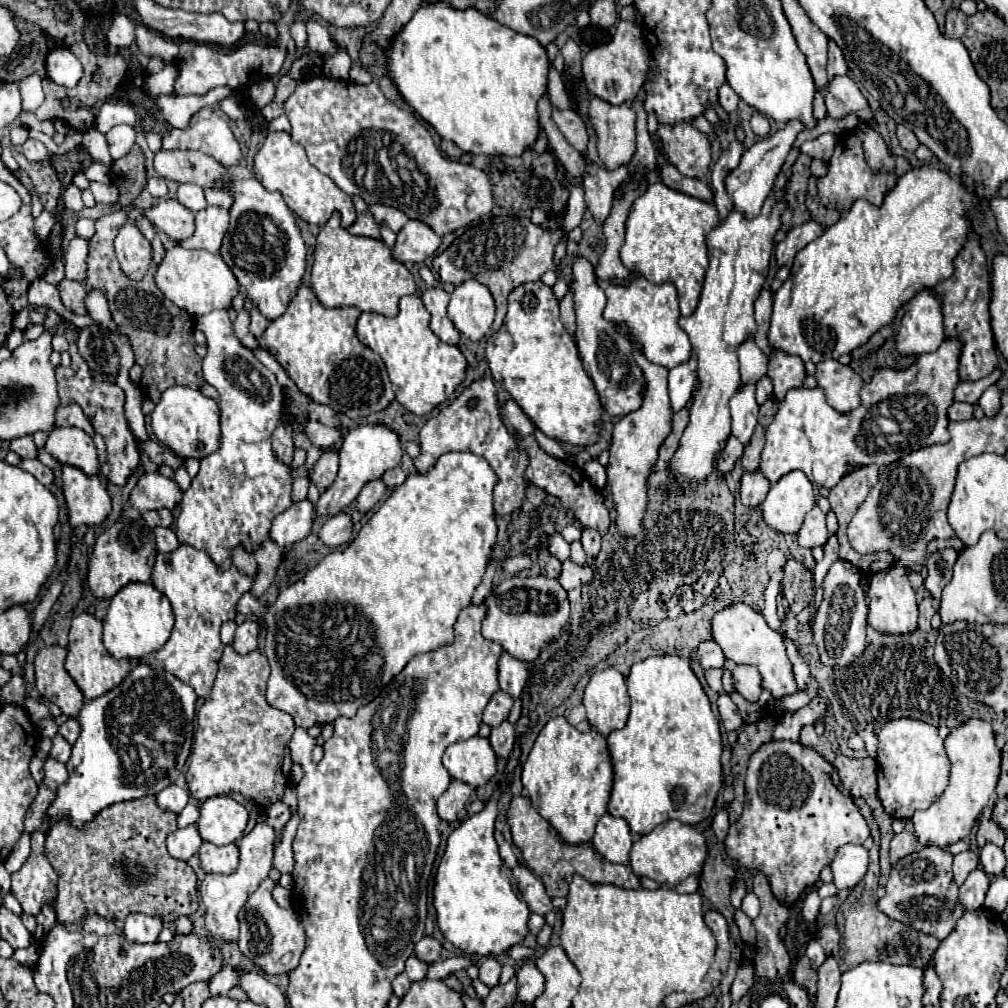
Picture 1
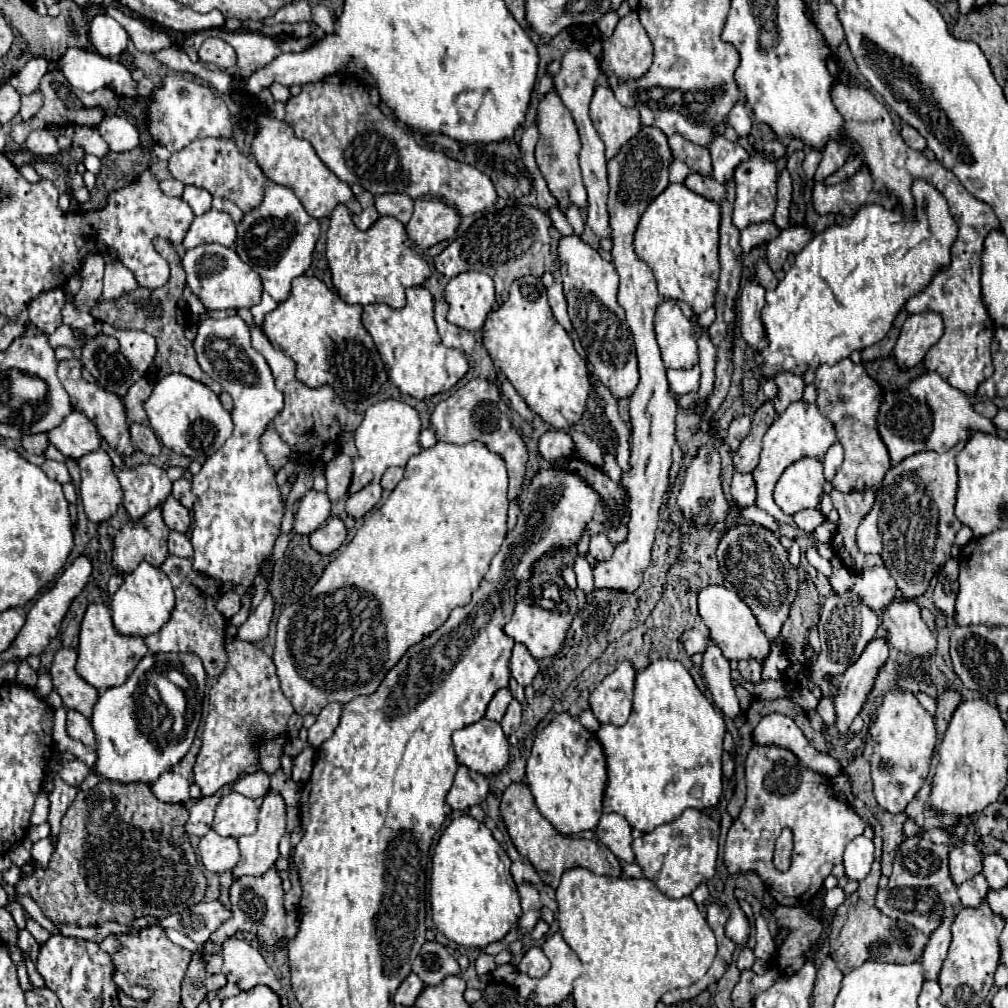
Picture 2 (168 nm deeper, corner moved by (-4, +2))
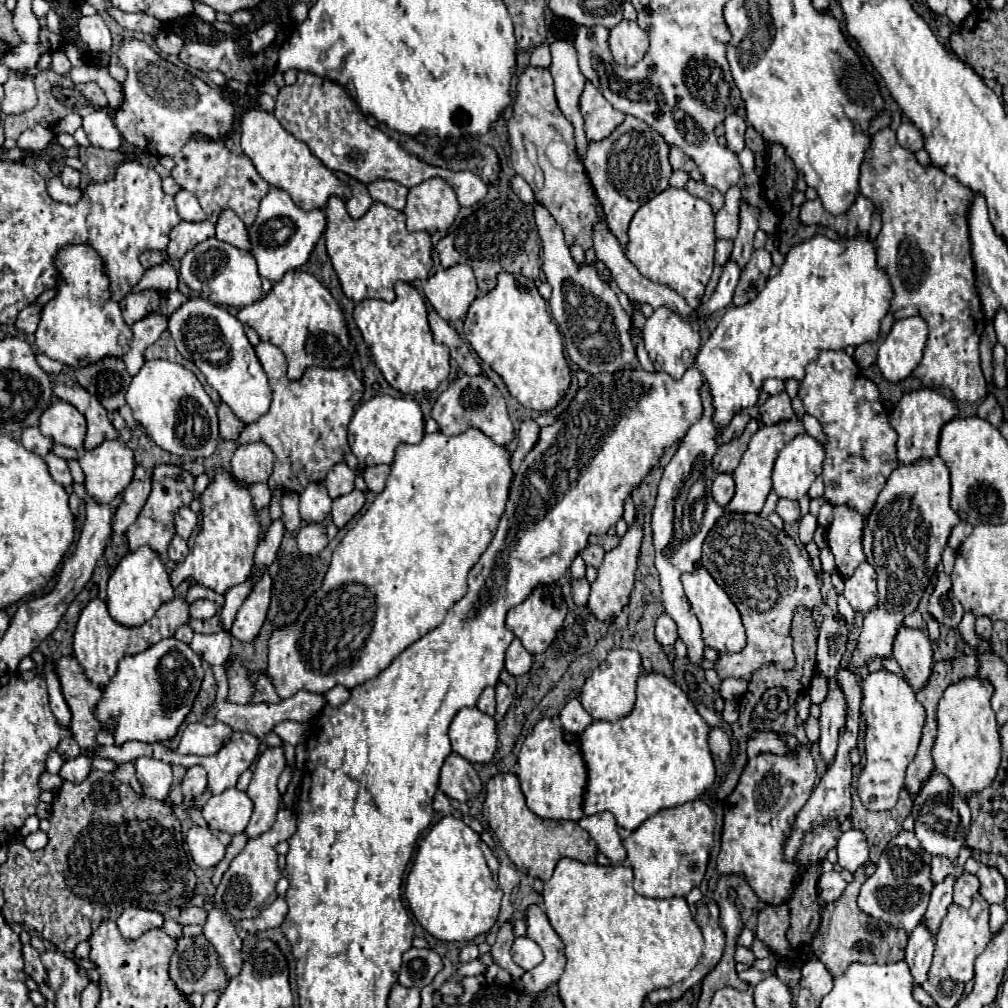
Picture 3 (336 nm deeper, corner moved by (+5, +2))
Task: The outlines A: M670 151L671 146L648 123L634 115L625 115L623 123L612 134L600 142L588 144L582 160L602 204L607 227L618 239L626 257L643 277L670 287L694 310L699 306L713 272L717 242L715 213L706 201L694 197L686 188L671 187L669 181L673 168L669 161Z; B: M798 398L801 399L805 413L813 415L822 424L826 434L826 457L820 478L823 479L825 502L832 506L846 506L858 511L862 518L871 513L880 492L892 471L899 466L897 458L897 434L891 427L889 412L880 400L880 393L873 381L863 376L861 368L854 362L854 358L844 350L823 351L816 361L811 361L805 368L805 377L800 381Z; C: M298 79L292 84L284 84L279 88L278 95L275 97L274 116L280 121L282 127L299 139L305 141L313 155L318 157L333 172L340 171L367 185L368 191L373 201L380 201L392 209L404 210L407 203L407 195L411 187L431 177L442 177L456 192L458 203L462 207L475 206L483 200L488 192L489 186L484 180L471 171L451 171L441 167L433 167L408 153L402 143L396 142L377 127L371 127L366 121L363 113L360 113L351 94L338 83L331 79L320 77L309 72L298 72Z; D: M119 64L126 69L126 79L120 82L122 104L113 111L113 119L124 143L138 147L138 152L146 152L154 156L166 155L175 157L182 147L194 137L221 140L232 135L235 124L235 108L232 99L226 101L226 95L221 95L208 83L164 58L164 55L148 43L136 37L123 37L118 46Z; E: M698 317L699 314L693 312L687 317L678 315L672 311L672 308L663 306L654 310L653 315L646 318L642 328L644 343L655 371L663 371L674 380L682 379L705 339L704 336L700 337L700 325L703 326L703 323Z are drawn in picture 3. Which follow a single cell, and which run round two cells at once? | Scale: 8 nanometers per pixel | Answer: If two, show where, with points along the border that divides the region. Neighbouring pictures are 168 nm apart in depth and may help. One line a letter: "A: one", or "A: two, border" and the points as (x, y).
A: two, border (670, 187), (668, 186), (650, 198), (631, 217), (626, 231), (627, 241), (625, 248)
B: one
C: two, border (367, 186), (373, 179), (381, 177), (396, 180), (408, 189)
D: one
E: one

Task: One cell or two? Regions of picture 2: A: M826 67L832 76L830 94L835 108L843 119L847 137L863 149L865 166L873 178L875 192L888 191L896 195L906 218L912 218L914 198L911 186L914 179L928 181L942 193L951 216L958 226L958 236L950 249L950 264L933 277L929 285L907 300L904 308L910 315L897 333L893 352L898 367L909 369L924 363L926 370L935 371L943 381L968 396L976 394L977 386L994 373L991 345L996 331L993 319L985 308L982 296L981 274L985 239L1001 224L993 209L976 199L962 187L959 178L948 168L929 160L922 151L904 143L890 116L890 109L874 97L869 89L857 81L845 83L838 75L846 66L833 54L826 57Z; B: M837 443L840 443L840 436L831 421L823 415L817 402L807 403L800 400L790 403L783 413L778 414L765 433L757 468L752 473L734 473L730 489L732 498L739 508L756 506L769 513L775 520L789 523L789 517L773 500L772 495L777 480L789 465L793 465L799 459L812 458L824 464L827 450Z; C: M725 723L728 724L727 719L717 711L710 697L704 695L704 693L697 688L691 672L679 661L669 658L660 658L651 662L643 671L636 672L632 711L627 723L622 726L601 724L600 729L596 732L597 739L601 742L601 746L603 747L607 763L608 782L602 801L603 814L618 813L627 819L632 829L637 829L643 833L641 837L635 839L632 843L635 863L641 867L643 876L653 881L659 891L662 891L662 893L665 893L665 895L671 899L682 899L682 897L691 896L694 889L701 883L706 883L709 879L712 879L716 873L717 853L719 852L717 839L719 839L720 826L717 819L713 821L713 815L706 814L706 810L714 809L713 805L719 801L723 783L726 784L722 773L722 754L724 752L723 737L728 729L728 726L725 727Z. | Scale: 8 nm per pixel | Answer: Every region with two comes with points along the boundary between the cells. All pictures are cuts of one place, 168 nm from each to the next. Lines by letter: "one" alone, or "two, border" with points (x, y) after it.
A: two, border (910, 314), (934, 310), (942, 318), (944, 324), (941, 336), (928, 349), (922, 362)
B: two, border (752, 473), (756, 486), (756, 505)
C: two, border (705, 812), (697, 808), (685, 808), (673, 820), (665, 822), (643, 834)

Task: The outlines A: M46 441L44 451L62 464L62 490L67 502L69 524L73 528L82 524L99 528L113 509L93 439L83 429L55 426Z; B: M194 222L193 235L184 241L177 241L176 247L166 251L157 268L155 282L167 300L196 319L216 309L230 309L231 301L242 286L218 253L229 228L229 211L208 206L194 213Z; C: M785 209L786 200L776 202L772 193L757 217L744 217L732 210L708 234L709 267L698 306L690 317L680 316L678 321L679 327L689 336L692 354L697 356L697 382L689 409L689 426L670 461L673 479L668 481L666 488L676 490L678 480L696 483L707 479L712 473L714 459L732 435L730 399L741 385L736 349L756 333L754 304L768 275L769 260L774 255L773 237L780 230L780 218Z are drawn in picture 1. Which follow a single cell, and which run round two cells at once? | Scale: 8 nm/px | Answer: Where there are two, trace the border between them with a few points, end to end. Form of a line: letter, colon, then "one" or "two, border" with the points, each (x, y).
A: two, border (62, 464), (72, 464), (88, 474), (100, 471)
B: two, border (177, 245), (184, 248), (205, 248), (211, 252), (217, 252)
C: one

